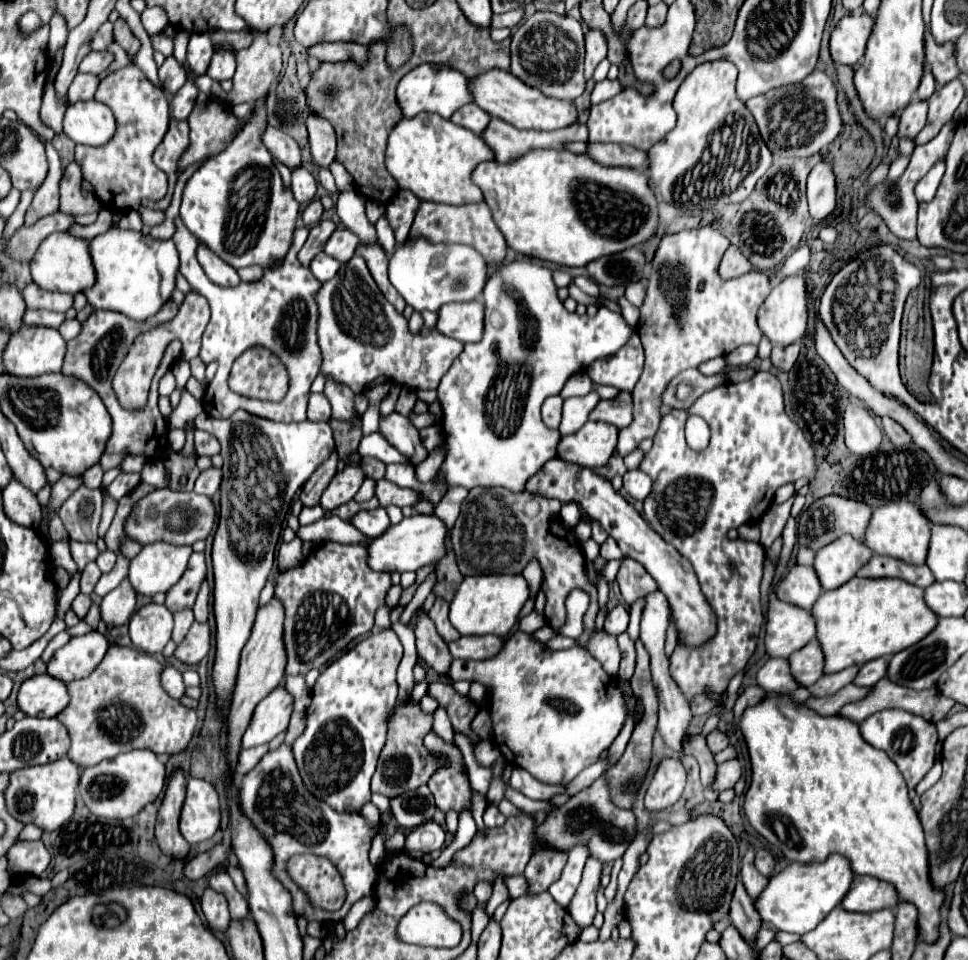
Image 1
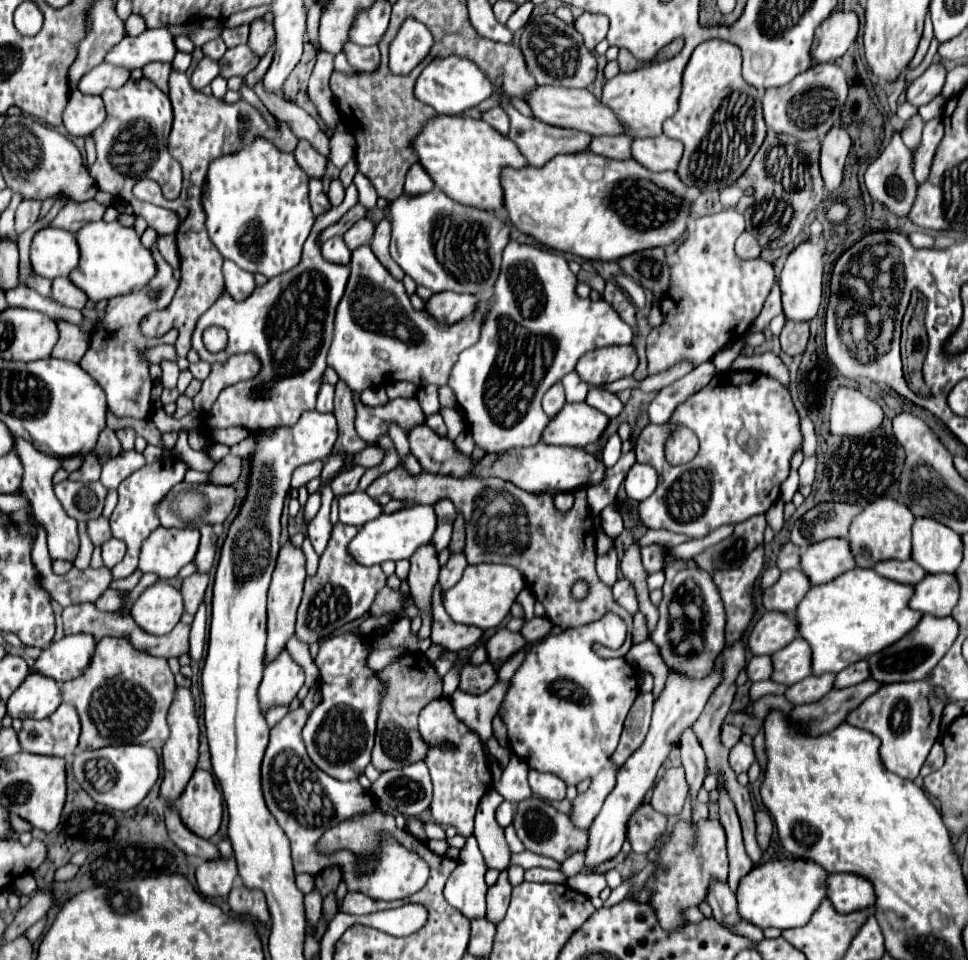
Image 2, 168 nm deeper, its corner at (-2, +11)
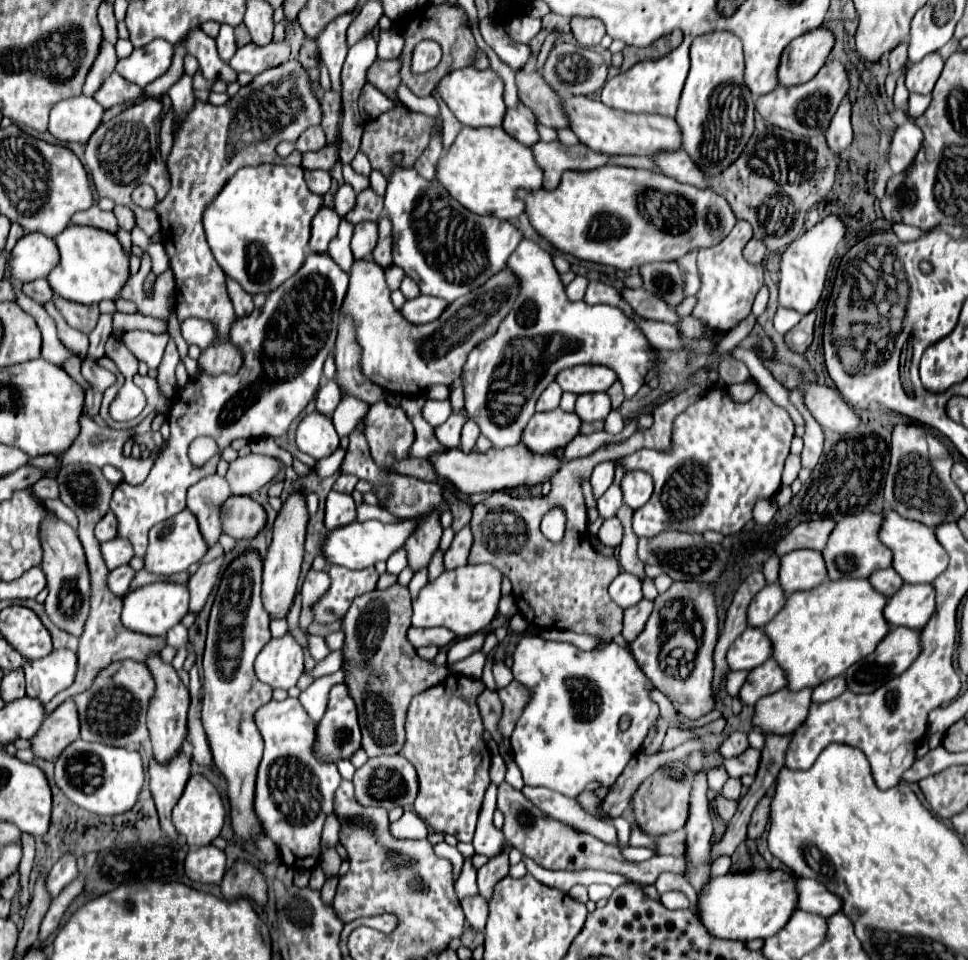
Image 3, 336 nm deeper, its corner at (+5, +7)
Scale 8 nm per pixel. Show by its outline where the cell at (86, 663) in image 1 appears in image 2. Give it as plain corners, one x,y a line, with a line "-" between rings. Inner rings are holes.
87,633
67,635
59,641
53,641
39,659
35,661
35,671
47,677
53,677
57,683
79,677
89,665
95,653
95,637

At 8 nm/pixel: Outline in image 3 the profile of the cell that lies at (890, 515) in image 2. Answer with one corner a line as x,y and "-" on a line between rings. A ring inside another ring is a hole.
862,511
856,515
848,515
836,523
836,527
830,533
830,539
826,543
826,549
822,549
822,557
826,561
828,579
840,581
840,579
868,579
874,571
886,569
892,565
892,553
878,541
878,529
882,523
882,515

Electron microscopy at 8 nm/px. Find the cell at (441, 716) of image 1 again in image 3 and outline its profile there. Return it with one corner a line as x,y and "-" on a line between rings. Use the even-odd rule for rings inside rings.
476,633
476,635
470,635
466,639
460,639
456,641
450,651
448,651
448,665
452,665
454,661
460,661
472,653
476,653
478,649
482,649
484,645
484,639
486,639
486,633

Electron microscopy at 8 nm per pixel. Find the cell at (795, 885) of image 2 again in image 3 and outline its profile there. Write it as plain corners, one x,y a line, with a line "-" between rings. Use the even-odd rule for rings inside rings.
754,869
748,873
728,873
722,877
712,877
706,889
698,893
696,915
712,937
732,939
732,941
752,941
768,939
778,933
796,911
796,879
784,871

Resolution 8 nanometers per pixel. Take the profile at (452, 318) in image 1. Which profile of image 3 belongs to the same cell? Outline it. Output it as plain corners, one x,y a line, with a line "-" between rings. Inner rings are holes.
420,295
416,299
406,301
402,305
400,313
402,313
402,317
406,317
406,321
410,321
414,325
422,325
422,323
430,323
436,317
440,317
446,307
448,307
448,303
444,299

